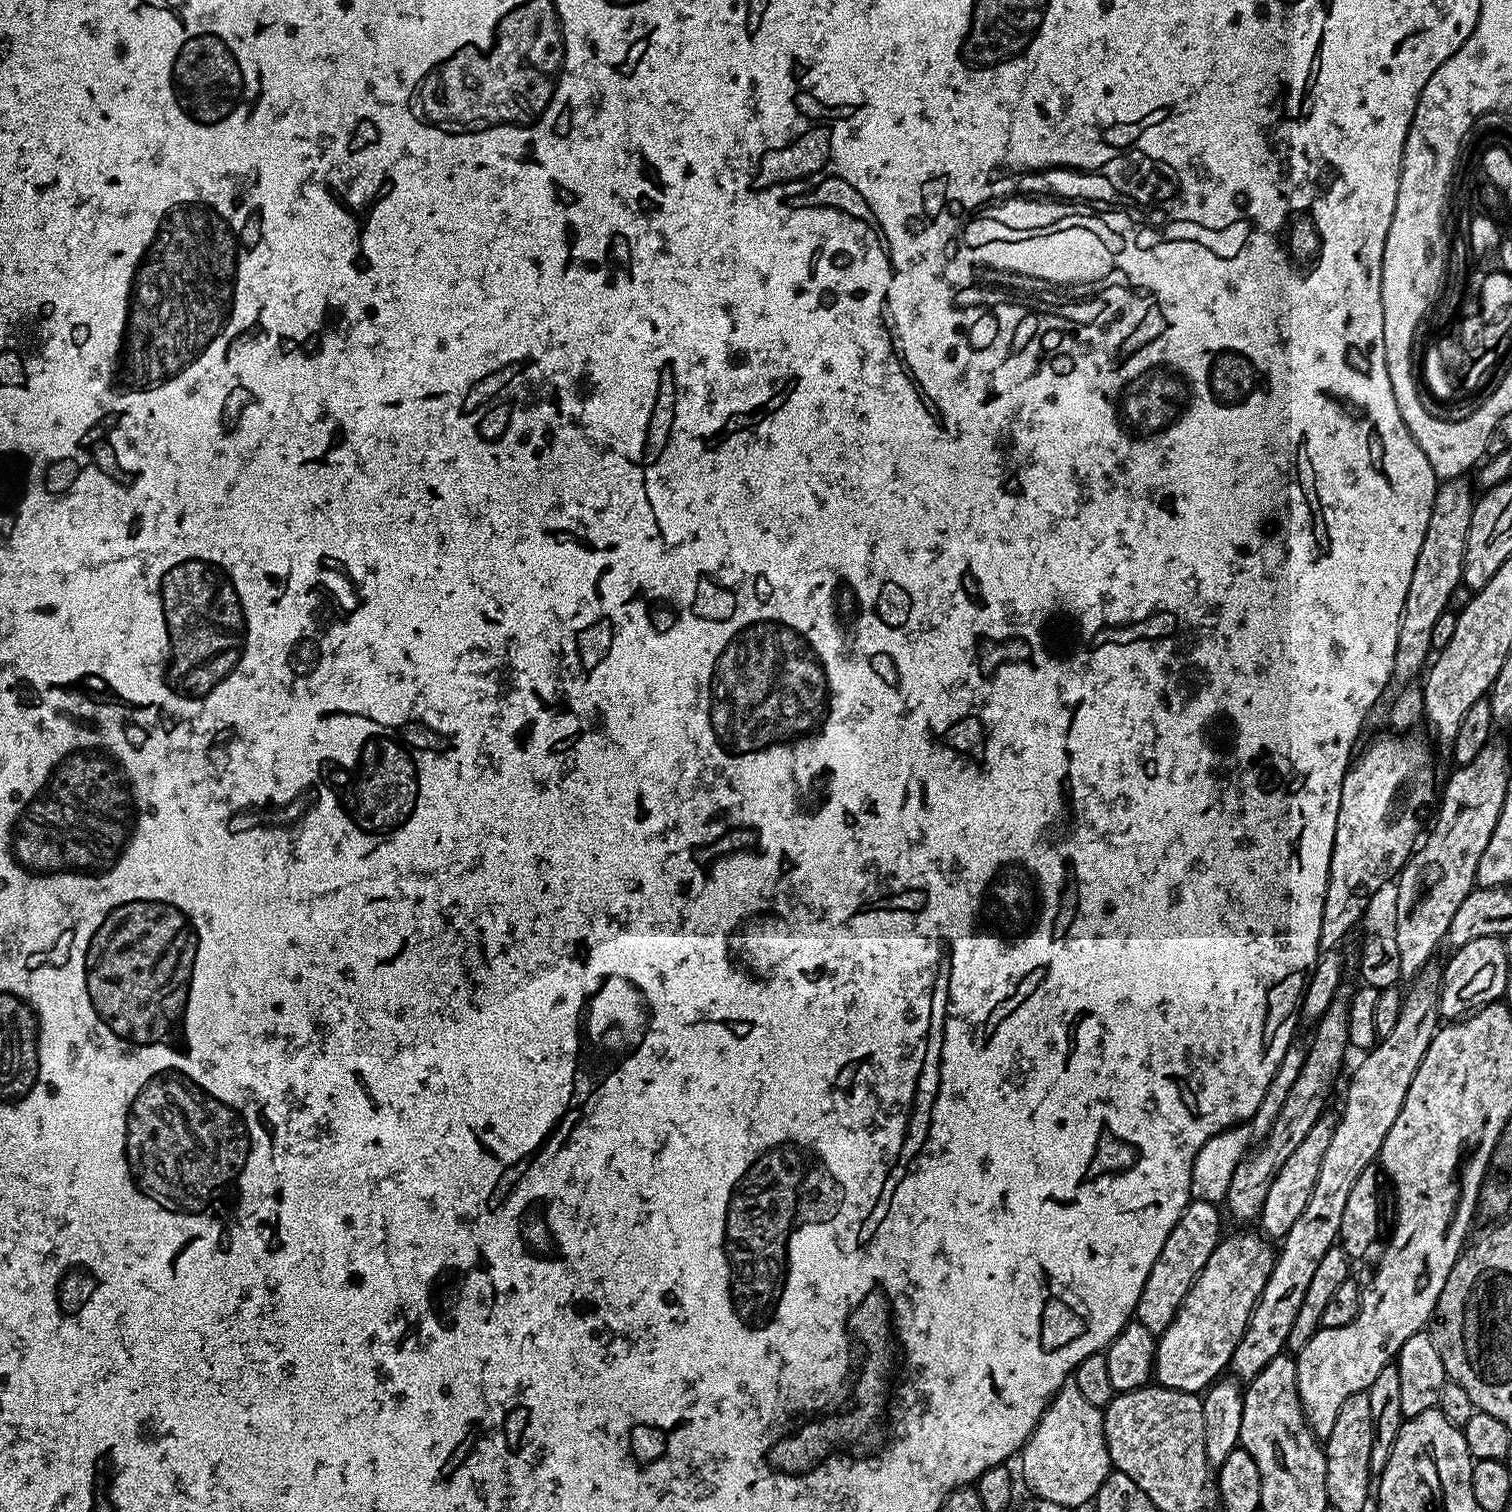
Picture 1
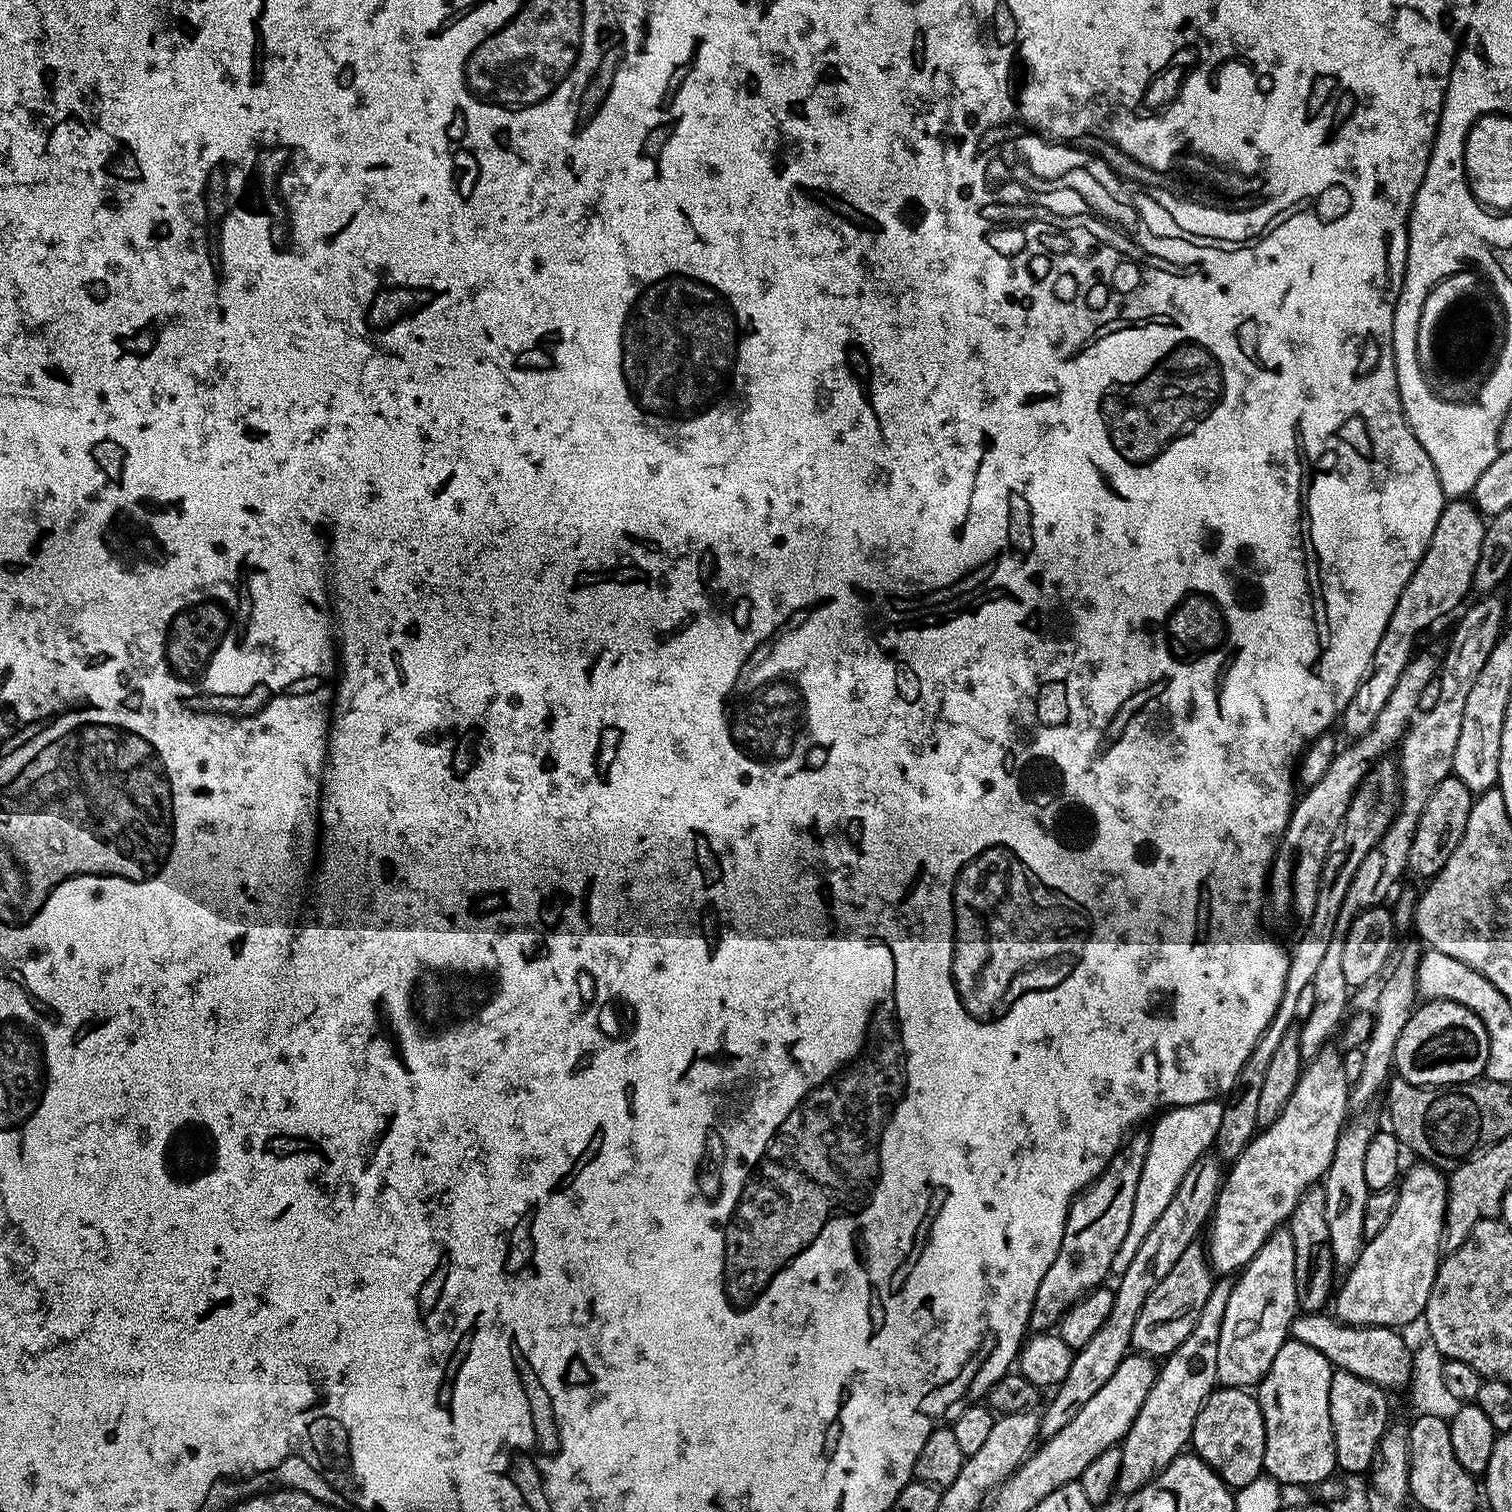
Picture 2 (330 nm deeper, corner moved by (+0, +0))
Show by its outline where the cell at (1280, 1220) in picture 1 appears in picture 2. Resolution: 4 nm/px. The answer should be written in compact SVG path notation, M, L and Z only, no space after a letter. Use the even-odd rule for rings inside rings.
M1221 1275L1210 1290L1210 1298L1202 1305L1202 1314L1194 1322L1194 1330L1178 1350L1174 1350L1159 1365L1156 1381L1138 1410L1138 1418L1130 1426L1119 1445L1122 1450L1122 1470L1118 1474L1116 1492L1127 1498L1146 1486L1174 1457L1185 1451L1192 1439L1194 1418L1208 1401L1208 1396L1217 1387L1218 1381L1218 1334L1222 1334L1222 1317L1226 1314L1226 1302L1230 1302L1233 1277Z

